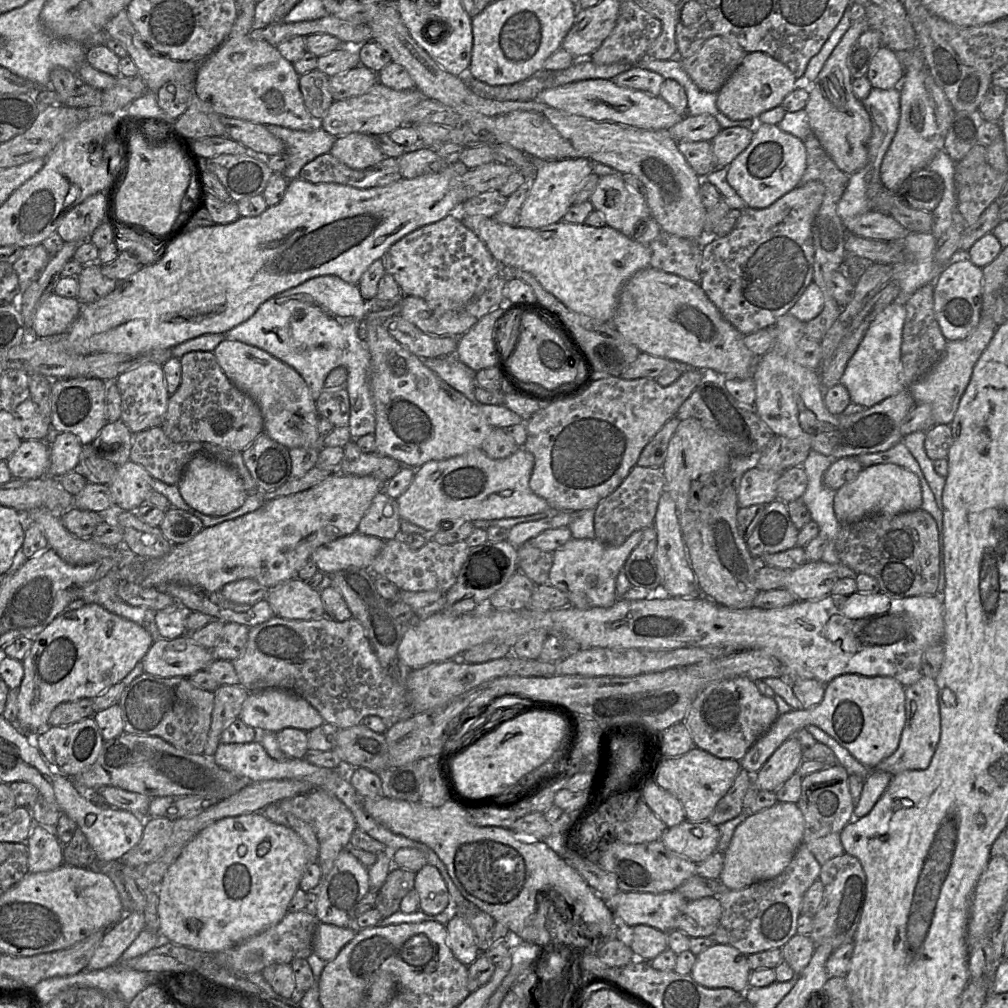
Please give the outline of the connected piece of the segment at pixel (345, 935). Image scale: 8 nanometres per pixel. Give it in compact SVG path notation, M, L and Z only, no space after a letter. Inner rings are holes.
M319 923L313 939L313 952L324 962L336 958L341 949L356 935L355 927L341 928L335 925Z

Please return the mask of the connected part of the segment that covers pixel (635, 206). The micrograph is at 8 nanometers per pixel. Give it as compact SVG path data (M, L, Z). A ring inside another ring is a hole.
M621 175L601 176L589 201L592 203L594 210L603 216L608 226L627 237L631 237L635 233L639 223L650 217L646 198L629 188Z

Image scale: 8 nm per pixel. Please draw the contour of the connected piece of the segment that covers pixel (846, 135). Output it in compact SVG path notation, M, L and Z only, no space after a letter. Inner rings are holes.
M866 17L852 22L810 87L809 99L805 106L812 132L837 167L848 176L865 166L868 157L868 142L872 132L871 117L862 101L853 93L853 78L847 66L847 57L851 47L867 29L869 25Z

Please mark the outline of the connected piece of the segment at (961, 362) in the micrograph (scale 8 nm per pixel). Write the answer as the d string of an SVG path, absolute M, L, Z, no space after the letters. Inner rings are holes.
M982 311L979 323L971 334L961 340L947 341L942 357L932 370L907 388L916 404L928 404L931 407L934 425L951 424L961 397L969 384L973 368L997 328L994 320L989 315L984 315Z

